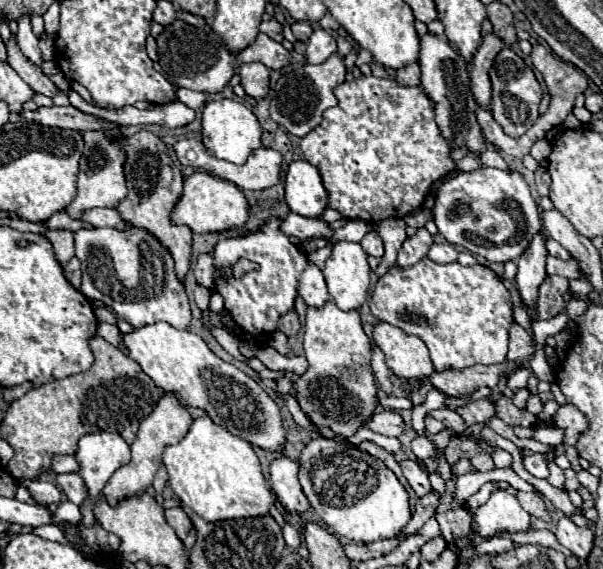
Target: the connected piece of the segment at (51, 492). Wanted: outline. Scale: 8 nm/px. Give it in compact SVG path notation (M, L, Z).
M22 478L20 484L22 484L24 488L28 488L30 494L36 498L36 502L40 502L40 504L44 504L44 506L54 504L54 502L56 502L56 504L60 502L60 492L58 492L58 488L56 488L54 484L50 484L50 482L42 482L40 478L34 478L34 480Z

